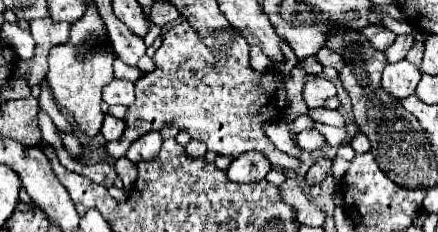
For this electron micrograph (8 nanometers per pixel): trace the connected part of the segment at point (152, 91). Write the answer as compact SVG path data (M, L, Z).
M188 20L172 26L164 32L162 46L152 58L156 70L134 82L136 102L128 106L128 124L122 138L104 144L104 154L118 160L140 136L164 126L174 126L178 130L186 130L192 138L204 138L202 142L208 150L220 156L238 158L248 150L258 150L270 160L272 170L296 172L300 168L300 160L280 152L264 134L266 124L284 118L288 104L286 78L278 70L266 70L266 74L256 72L249 64L249 49L246 38L236 28L232 30L232 45L227 51L220 52L210 50L200 32Z

